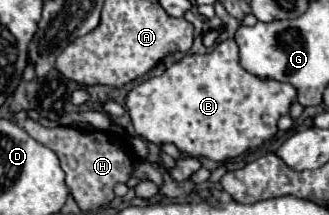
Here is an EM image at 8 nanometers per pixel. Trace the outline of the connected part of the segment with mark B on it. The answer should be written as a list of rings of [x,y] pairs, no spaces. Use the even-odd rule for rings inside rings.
[[[226,39],[206,55],[186,55],[174,63],[160,77],[152,77],[126,95],[126,109],[132,117],[132,125],[140,137],[150,143],[176,145],[186,157],[204,155],[214,161],[226,161],[238,157],[246,149],[258,147],[276,135],[276,123],[288,113],[290,103],[296,97],[296,89],[290,83],[278,83],[276,79],[258,79],[250,75],[238,63],[238,45],[234,39]]]

